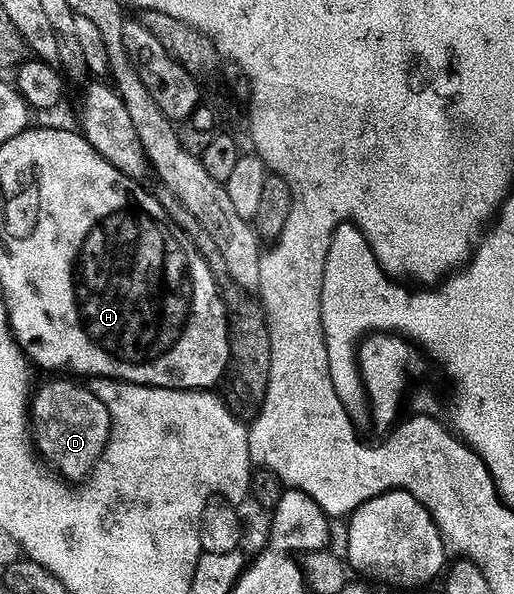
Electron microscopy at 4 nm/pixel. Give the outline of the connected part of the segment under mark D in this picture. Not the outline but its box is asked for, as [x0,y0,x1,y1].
[30,379,112,483]

